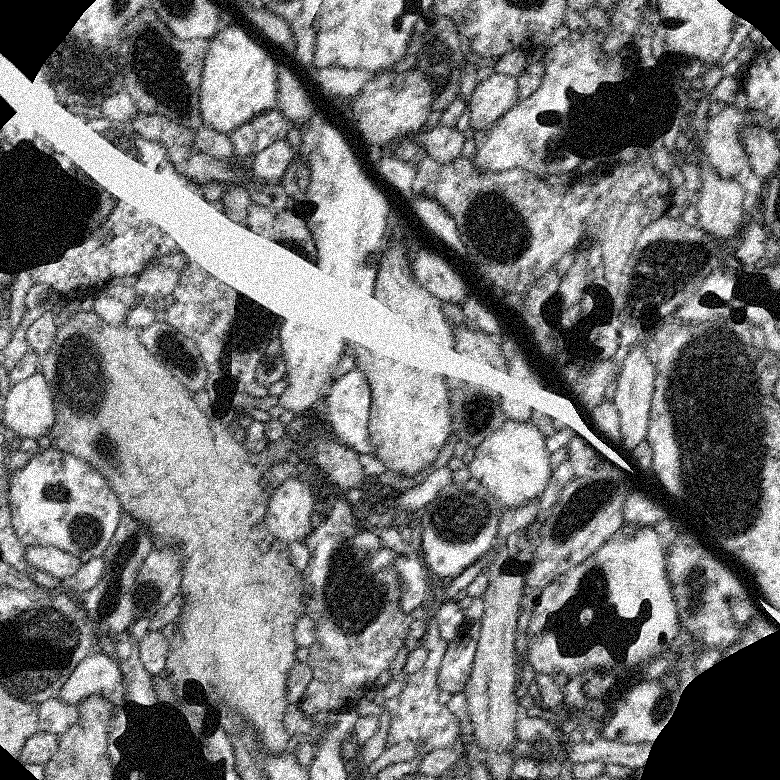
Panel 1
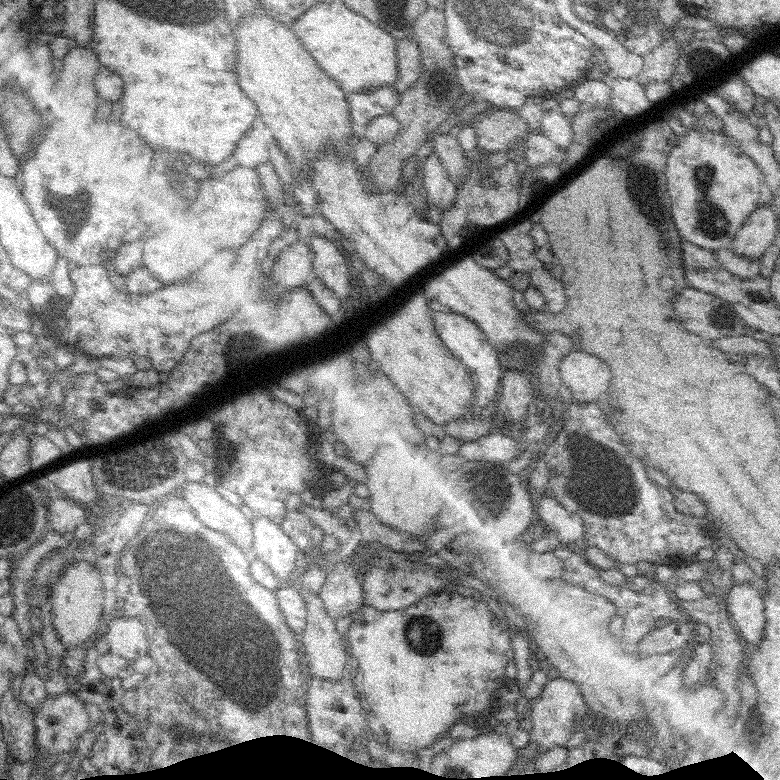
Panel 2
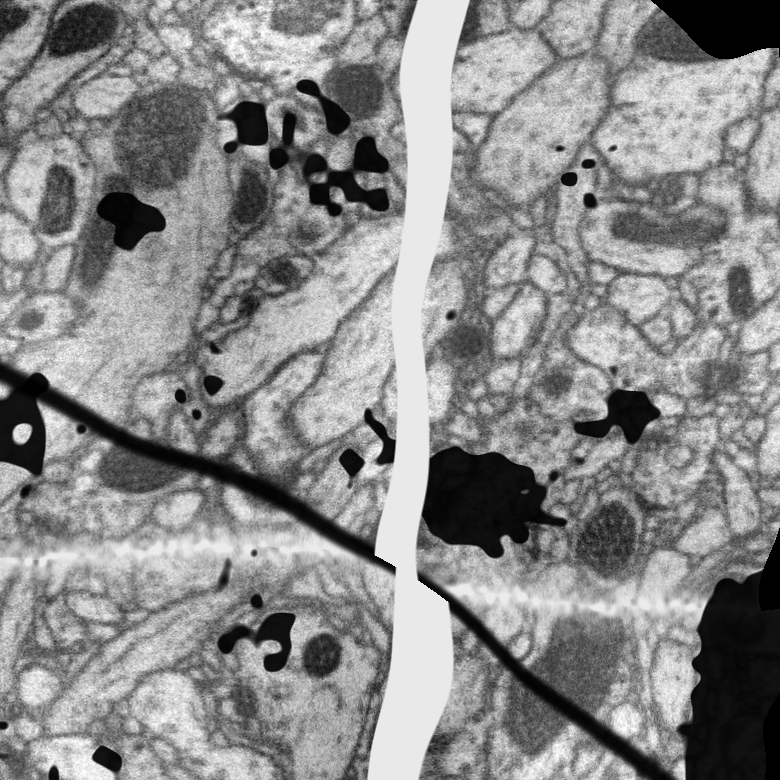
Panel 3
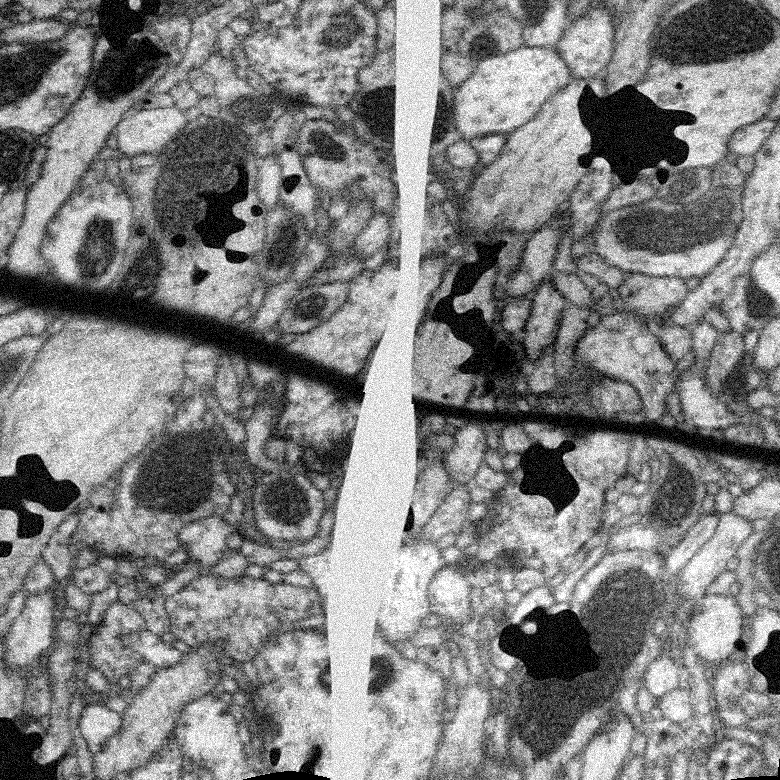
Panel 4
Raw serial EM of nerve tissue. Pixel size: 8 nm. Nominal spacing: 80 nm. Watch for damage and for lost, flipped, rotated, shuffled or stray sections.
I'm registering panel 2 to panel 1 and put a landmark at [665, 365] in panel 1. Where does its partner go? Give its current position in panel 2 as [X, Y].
[193, 527]

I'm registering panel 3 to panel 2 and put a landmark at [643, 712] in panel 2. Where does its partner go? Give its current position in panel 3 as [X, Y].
[75, 692]

